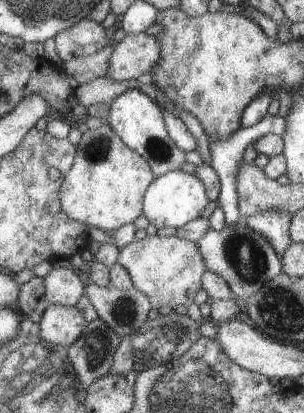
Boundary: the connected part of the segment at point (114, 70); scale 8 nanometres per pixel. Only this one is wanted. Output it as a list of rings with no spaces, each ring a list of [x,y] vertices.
[[[147,33],[125,34],[122,40],[112,44],[105,77],[114,81],[133,80],[141,74],[150,72],[160,59],[160,43],[153,35]]]

